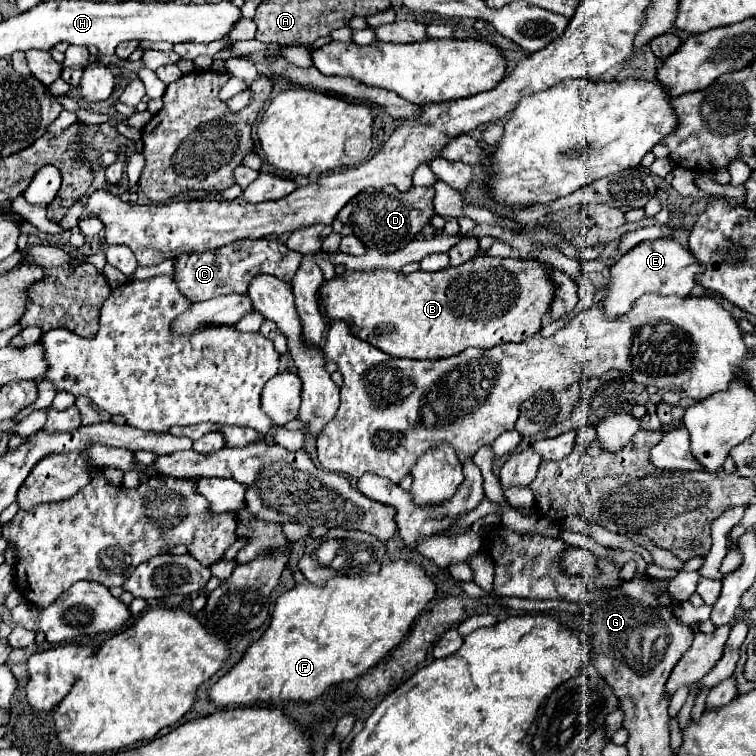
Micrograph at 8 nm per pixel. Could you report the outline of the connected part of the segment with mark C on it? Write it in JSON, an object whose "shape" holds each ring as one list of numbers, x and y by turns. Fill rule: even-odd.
{"shape":[[244,238,236,240,228,246,202,252,202,254,184,254,174,258,174,282,182,296,186,296,192,304,210,300,214,296,227,294,248,294,248,280,258,274,270,274,278,280,290,282,302,262,300,252,292,252,278,238]]}

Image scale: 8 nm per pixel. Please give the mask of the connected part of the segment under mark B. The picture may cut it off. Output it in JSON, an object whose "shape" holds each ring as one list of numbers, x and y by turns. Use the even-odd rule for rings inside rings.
{"shape":[[476,256,456,268,448,266,440,272,412,272,402,274,398,270,376,272,344,272,332,280,324,280,318,292,324,304,324,316,328,322,342,320,348,324,352,336,374,344,374,348,394,356,410,360,438,360,454,356,466,348,494,348,508,342,524,342,528,336,540,332,540,320,548,314,554,284,548,268,538,260,520,258,492,258]]}

